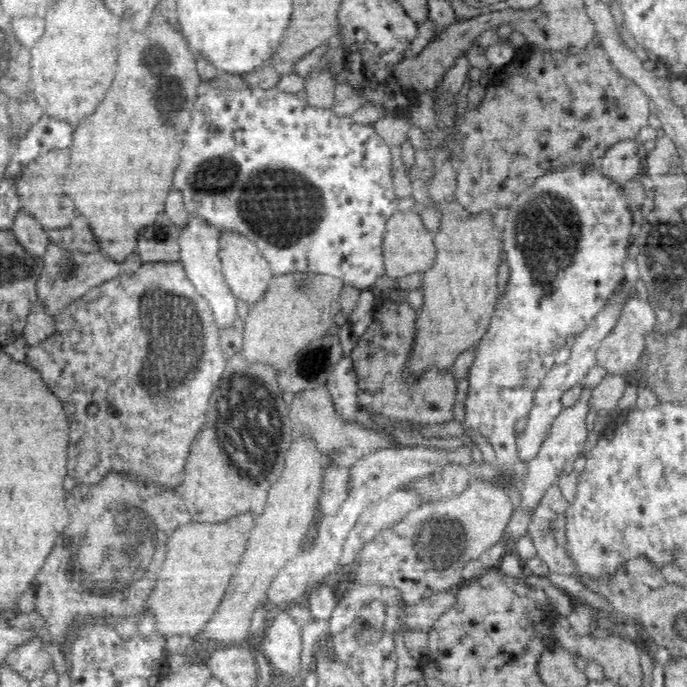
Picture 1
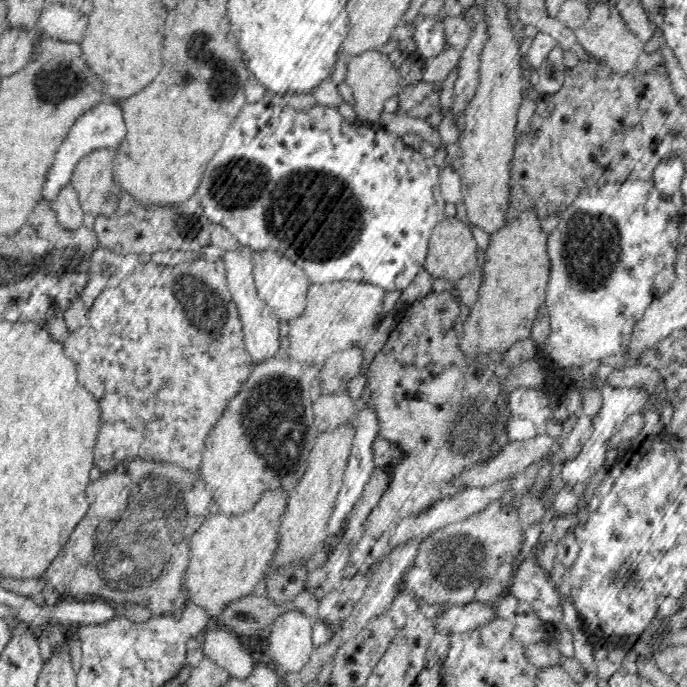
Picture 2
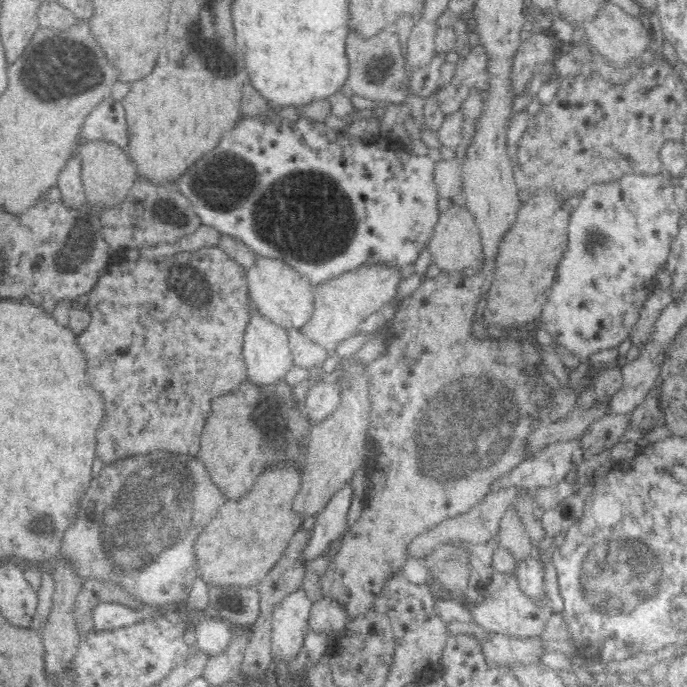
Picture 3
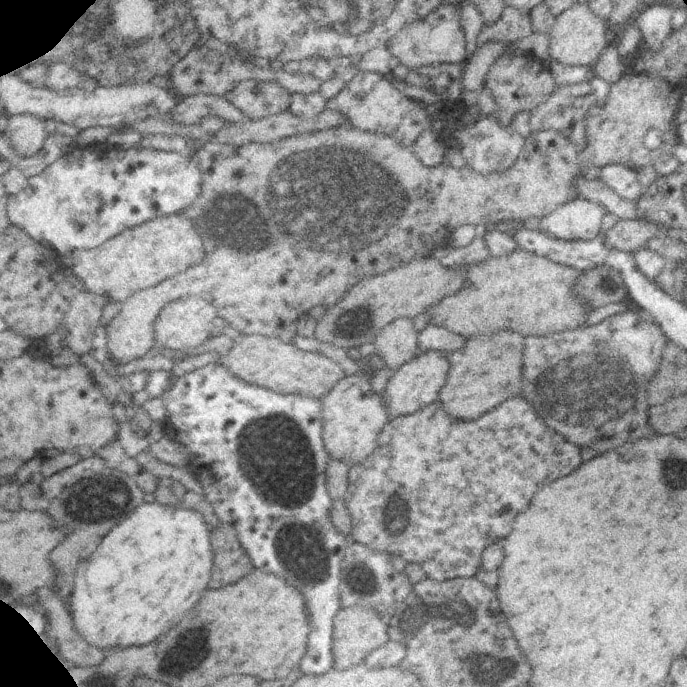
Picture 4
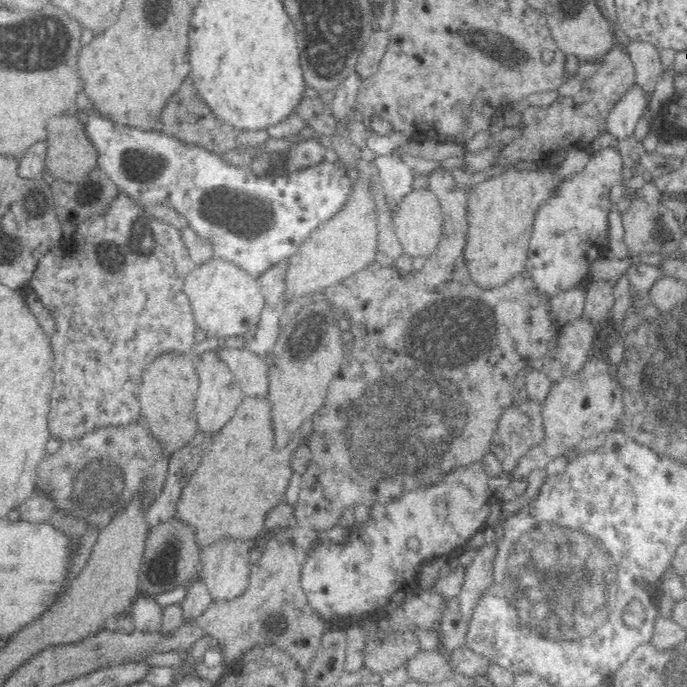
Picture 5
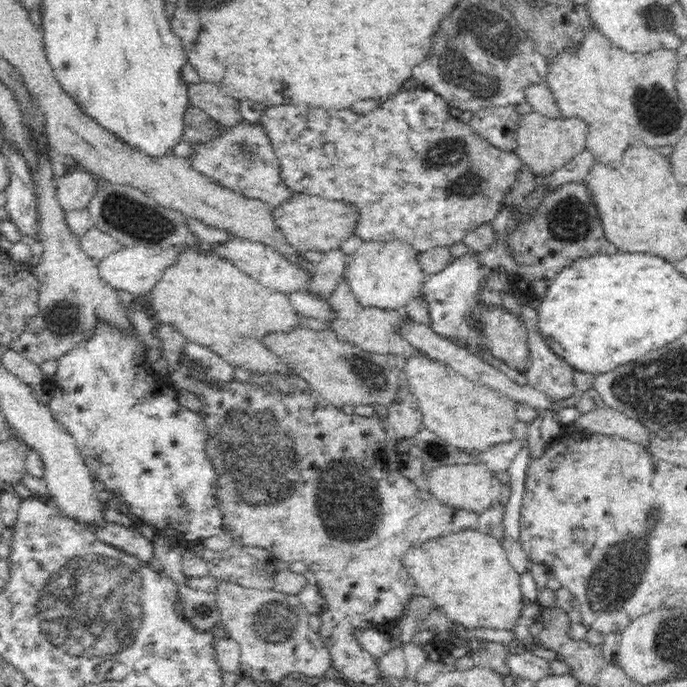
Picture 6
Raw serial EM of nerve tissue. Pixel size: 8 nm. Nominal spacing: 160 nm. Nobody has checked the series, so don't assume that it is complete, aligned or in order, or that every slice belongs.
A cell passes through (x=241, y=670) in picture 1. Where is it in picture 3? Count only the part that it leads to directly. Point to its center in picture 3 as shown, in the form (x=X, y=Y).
(x=213, y=636)

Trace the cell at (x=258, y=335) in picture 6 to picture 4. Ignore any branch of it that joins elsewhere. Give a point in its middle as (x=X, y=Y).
(x=521, y=291)

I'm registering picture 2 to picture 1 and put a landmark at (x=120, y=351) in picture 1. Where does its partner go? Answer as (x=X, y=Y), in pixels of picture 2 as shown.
(x=151, y=351)

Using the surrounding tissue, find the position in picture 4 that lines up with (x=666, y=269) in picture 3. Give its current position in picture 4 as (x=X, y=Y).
(x=79, y=144)

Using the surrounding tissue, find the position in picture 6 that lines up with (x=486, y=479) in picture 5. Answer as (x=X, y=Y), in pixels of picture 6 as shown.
(x=198, y=536)

